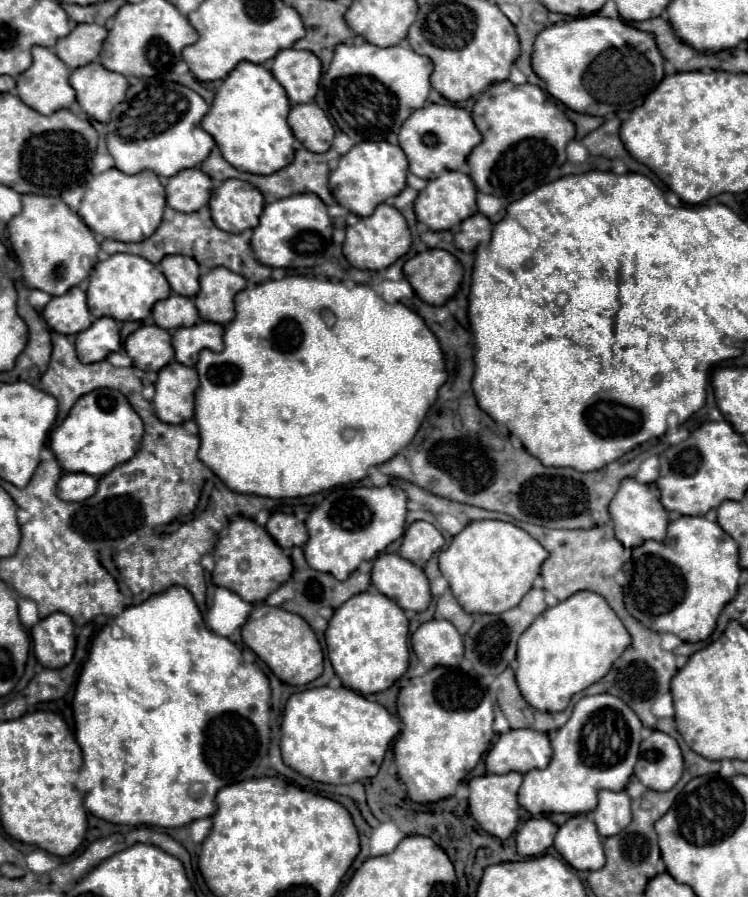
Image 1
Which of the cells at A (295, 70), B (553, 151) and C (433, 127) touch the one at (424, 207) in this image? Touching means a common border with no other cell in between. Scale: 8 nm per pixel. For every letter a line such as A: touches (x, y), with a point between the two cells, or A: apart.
A: apart
B: touches (472, 181)
C: touches (444, 172)

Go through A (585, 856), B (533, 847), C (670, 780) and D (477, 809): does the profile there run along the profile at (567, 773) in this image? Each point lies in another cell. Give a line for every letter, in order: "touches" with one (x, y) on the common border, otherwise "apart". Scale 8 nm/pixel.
A: touches (580, 813)
B: touches (538, 815)
C: touches (638, 754)
D: touches (517, 792)

